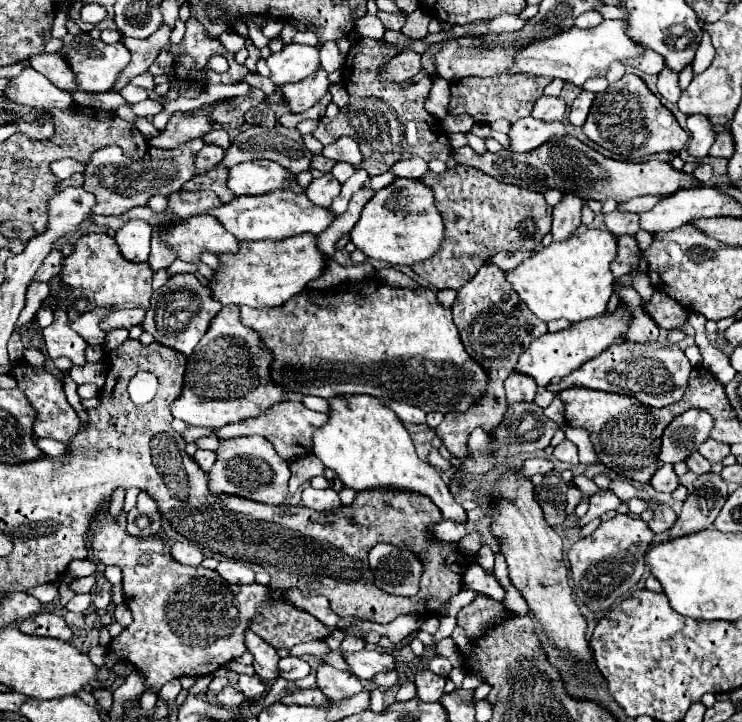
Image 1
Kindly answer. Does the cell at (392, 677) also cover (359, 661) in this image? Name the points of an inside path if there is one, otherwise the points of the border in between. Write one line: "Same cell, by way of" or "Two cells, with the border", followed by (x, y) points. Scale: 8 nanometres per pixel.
Two cells, with the border (367, 683), (370, 681), (370, 678), (373, 678), (375, 675), (378, 675), (379, 673), (389, 672), (390, 670), (397, 669)

